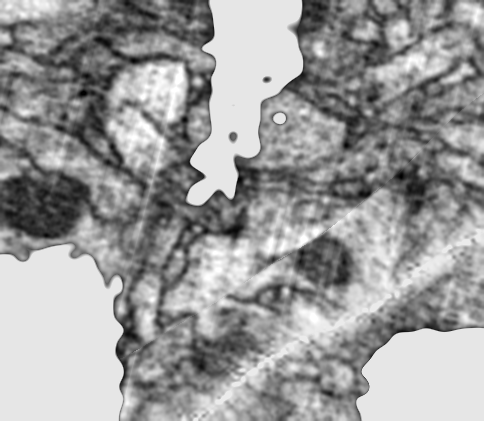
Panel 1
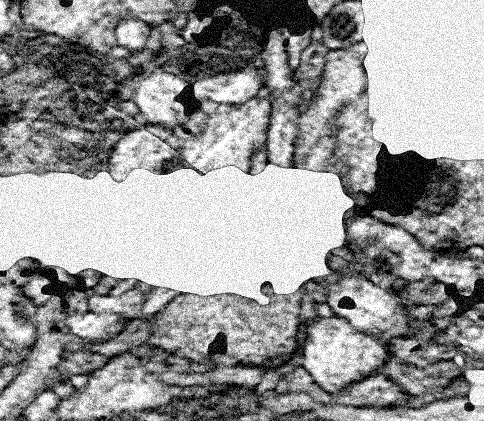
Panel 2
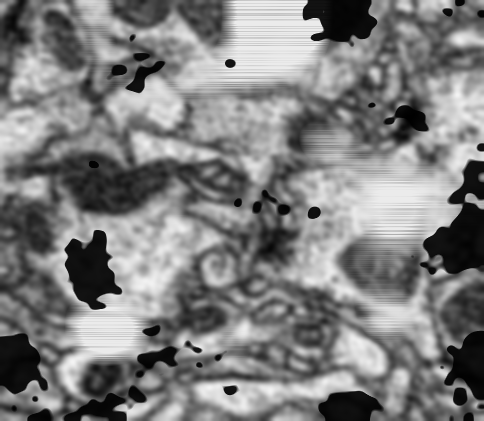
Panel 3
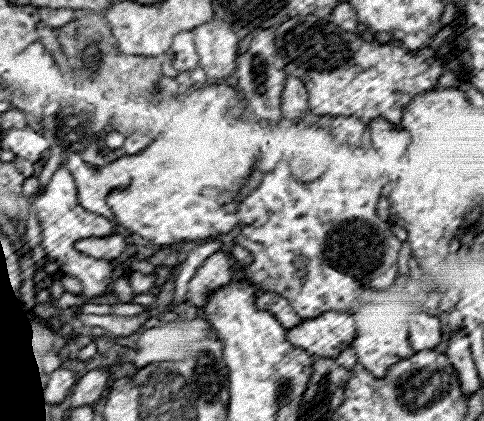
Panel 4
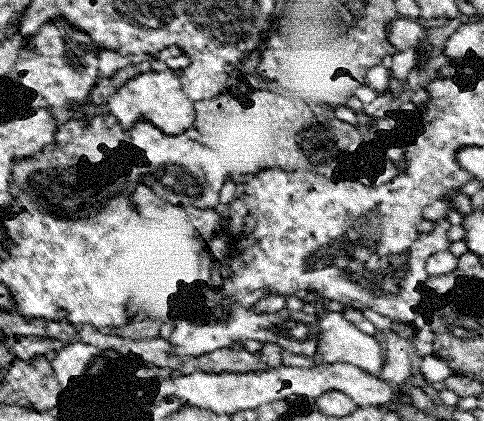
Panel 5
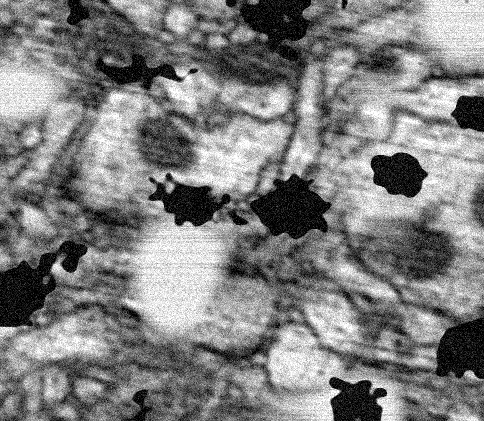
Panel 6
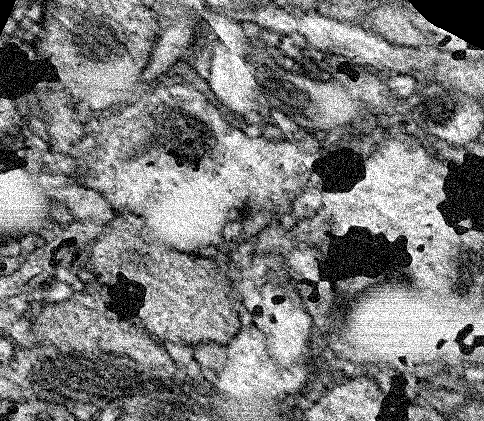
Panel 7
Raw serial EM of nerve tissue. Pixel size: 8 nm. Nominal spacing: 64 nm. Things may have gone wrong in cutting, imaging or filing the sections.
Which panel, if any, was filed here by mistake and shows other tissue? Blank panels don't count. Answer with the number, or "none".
4

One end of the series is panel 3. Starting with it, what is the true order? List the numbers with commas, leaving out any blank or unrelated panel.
3, 5, 7, 1, 6, 2

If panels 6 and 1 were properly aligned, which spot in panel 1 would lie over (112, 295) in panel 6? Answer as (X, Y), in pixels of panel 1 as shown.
(351, 126)

